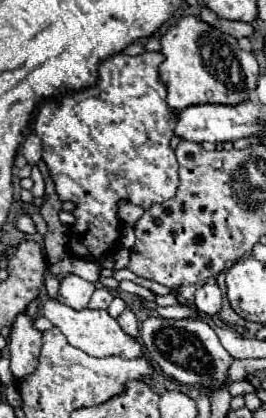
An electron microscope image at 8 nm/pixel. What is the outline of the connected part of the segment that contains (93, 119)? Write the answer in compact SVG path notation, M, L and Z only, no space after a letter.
M149 51L137 57L119 53L101 63L95 87L79 93L65 93L59 101L45 101L39 109L35 133L43 141L43 161L49 167L59 199L75 203L73 229L77 229L77 249L71 249L73 257L99 261L103 255L117 249L123 233L119 219L119 205L123 201L147 209L171 199L177 191L179 165L169 147L175 113L167 107L167 87L159 83L159 63L163 63L159 51Z

